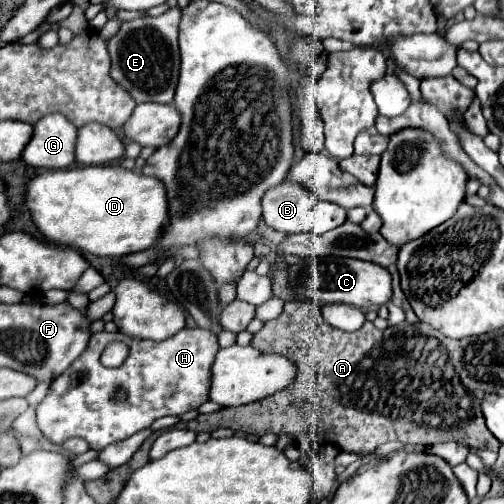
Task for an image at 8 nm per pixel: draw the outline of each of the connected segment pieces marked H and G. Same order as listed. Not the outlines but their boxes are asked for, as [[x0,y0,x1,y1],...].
[[36,327,218,451],[22,113,76,169]]

